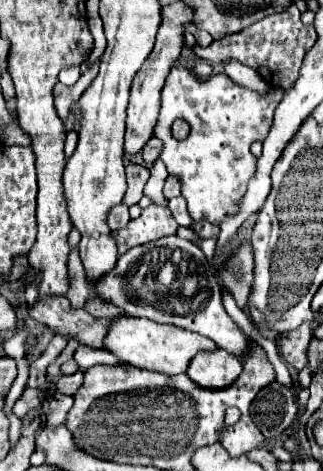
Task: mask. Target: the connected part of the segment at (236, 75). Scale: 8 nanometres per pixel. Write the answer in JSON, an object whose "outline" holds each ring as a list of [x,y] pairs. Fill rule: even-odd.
{"outline":[[[233,59],[225,61],[225,63],[223,63],[223,71],[225,71],[235,83],[241,83],[241,85],[245,85],[245,87],[249,87],[249,89],[265,91],[265,87],[267,87],[265,79],[261,79],[261,77],[257,75],[257,71],[245,67],[245,65],[239,63],[239,61],[233,61]]]}

